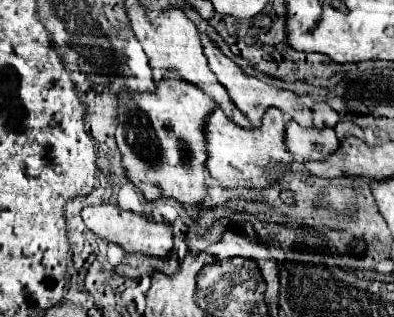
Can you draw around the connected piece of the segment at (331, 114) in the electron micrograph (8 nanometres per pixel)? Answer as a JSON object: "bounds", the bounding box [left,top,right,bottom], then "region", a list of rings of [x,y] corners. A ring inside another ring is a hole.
{"bounds":[312,101,340,129],"region":[[[326,101],[314,103],[312,115],[314,115],[314,125],[316,125],[318,129],[322,129],[322,127],[334,127],[334,125],[338,123],[338,119],[340,119],[338,113],[336,113]]]}

